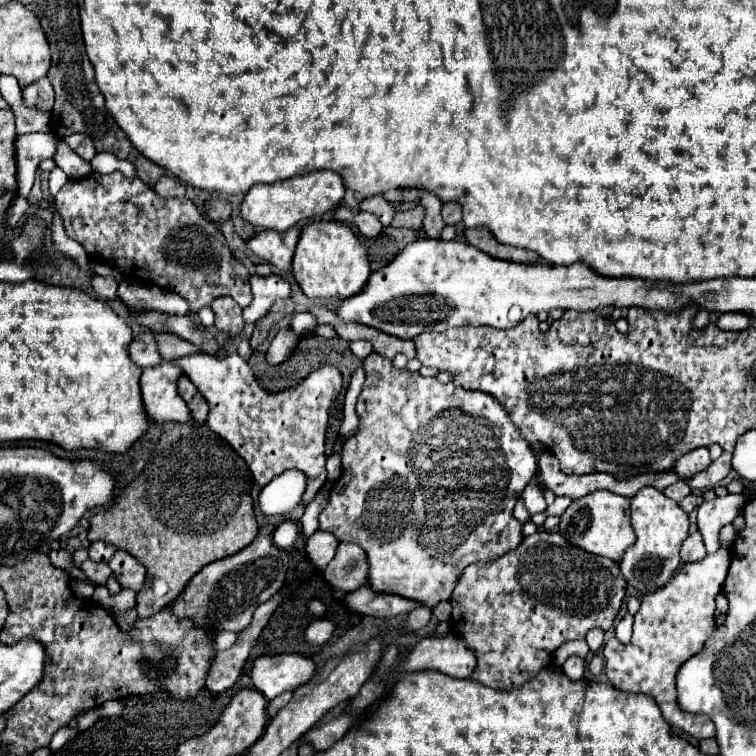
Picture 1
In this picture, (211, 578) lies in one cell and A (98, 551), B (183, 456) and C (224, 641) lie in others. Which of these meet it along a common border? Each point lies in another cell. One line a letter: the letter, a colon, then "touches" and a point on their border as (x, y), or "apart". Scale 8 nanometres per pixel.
A: apart
B: touches (213, 562)
C: touches (228, 630)

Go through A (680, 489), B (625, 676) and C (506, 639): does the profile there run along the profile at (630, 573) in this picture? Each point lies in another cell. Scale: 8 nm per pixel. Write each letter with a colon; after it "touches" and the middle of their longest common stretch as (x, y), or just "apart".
A: touches (670, 498)
B: touches (665, 585)
C: touches (622, 574)

